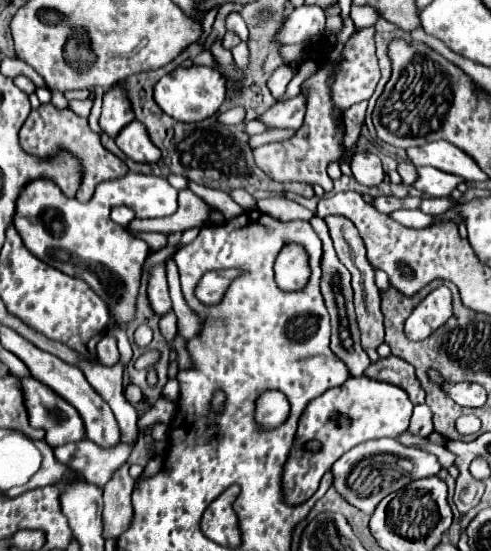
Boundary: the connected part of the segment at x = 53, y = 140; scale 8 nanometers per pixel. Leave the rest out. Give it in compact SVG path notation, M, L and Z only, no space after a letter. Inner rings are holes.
M51 102L49 104L41 104L39 108L31 110L29 118L25 120L21 132L19 132L19 138L21 138L21 146L25 152L33 154L33 156L45 156L45 154L53 154L57 152L59 148L67 148L69 152L73 152L81 162L83 162L83 184L77 192L77 200L81 202L89 202L93 198L93 192L95 192L95 186L103 180L117 180L117 178L123 178L129 168L127 164L117 158L115 154L111 154L103 144L101 144L101 138L89 128L89 122L87 118L81 118L77 116L73 110L69 108L55 108Z

